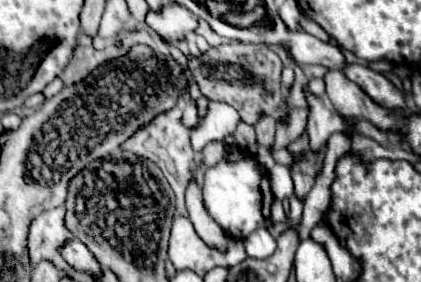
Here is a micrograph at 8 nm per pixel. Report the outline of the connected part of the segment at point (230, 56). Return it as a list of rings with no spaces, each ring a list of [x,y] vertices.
[[[226,43],[210,47],[200,57],[190,57],[188,67],[192,81],[200,93],[210,101],[222,101],[232,105],[240,119],[248,125],[256,125],[262,115],[276,115],[282,103],[282,61],[268,45],[244,45]]]

